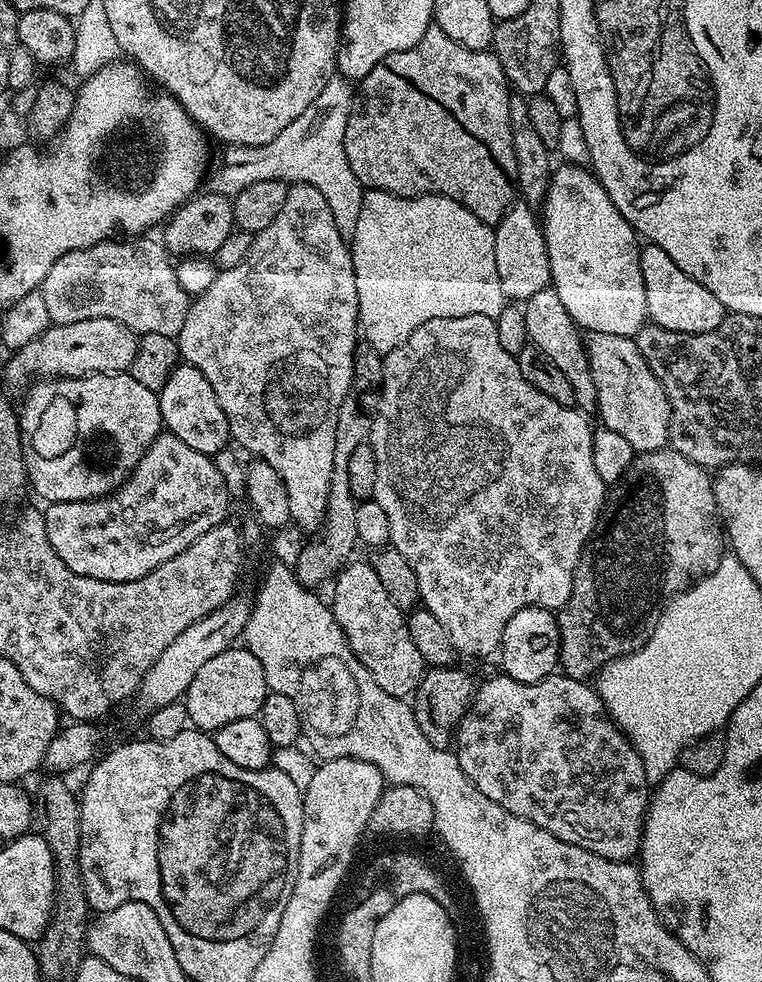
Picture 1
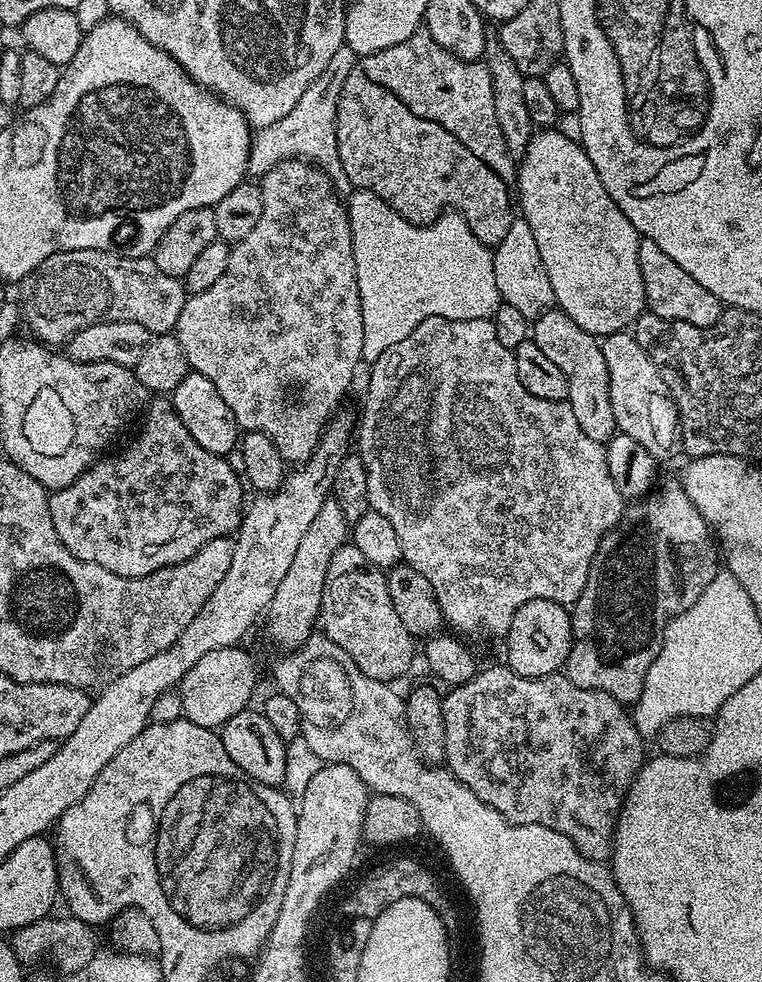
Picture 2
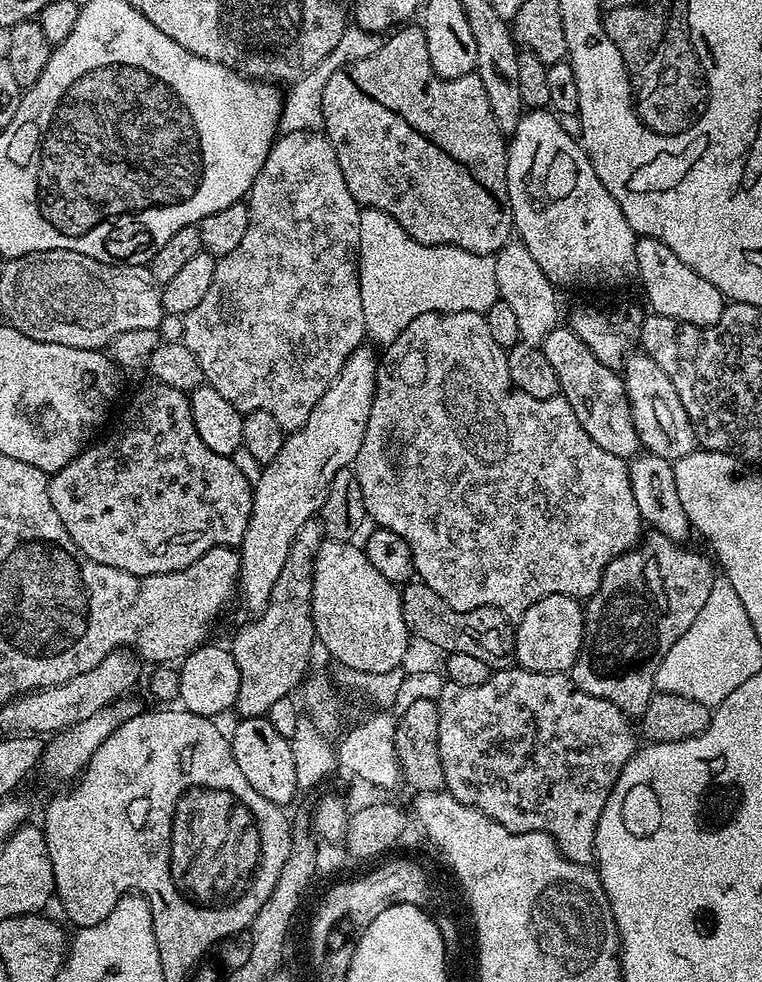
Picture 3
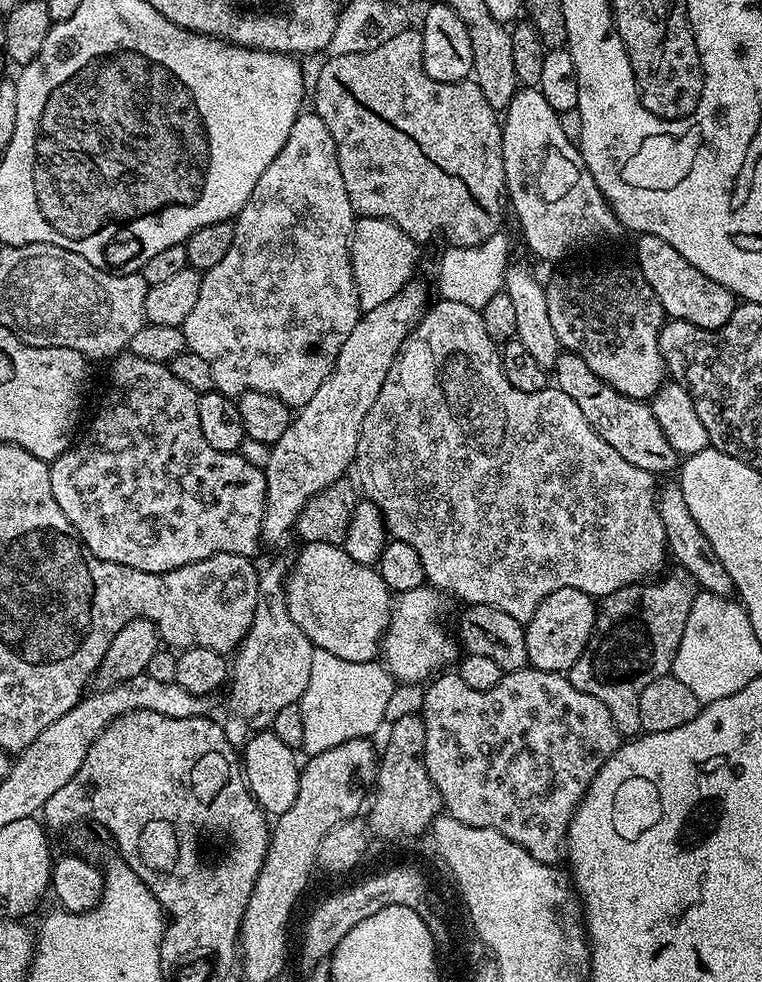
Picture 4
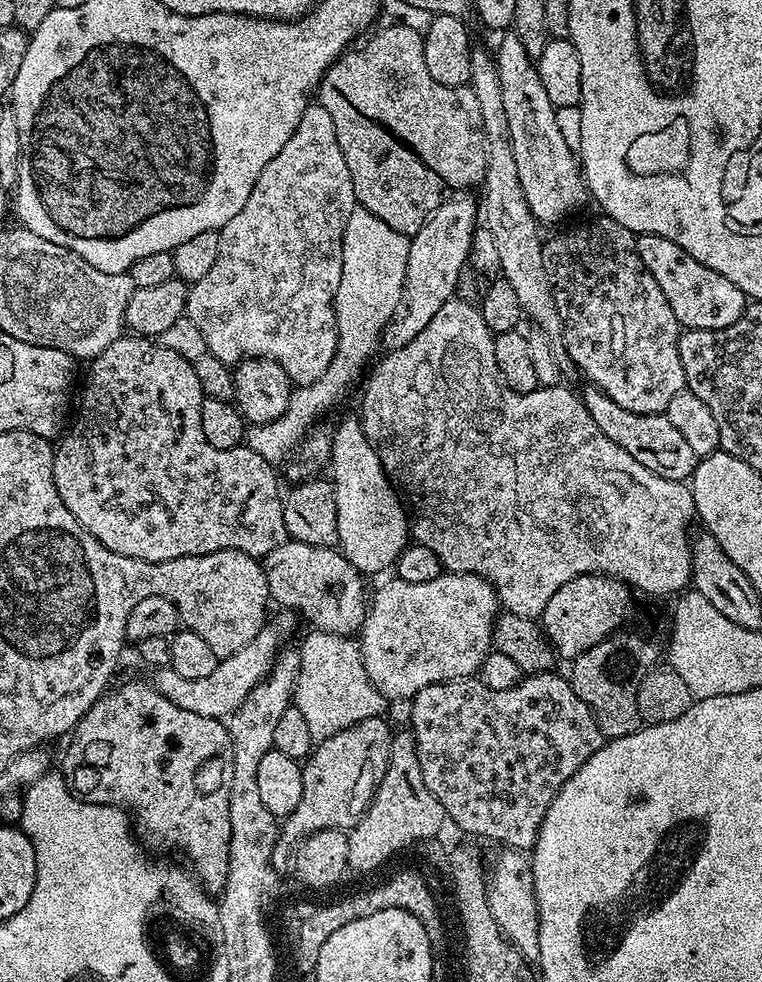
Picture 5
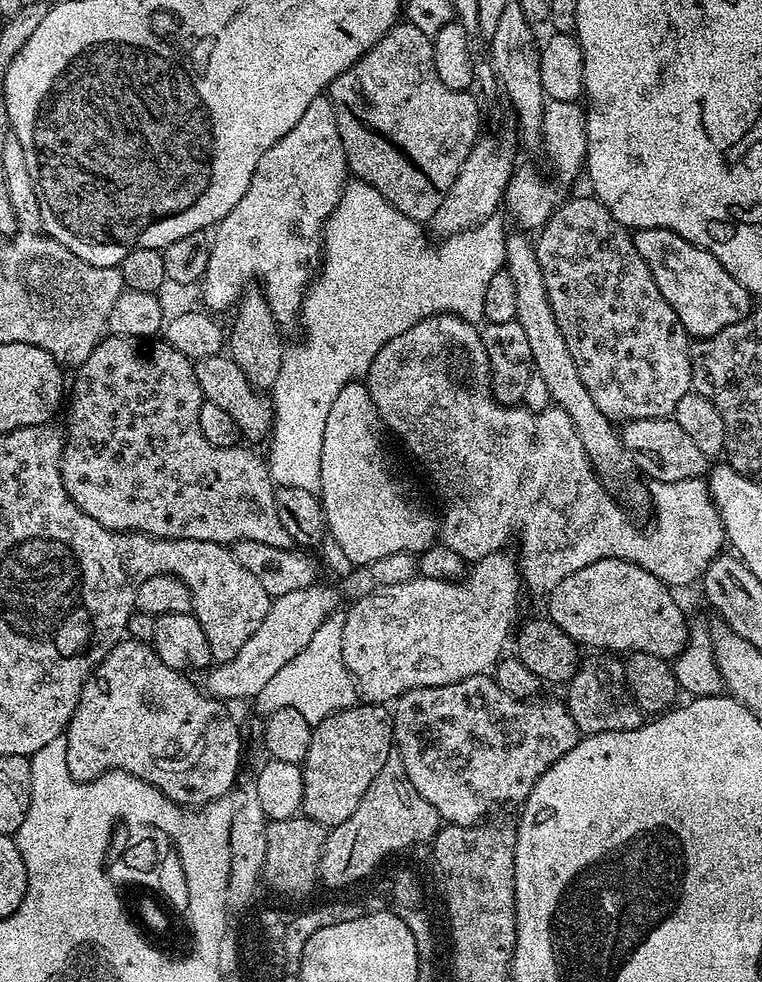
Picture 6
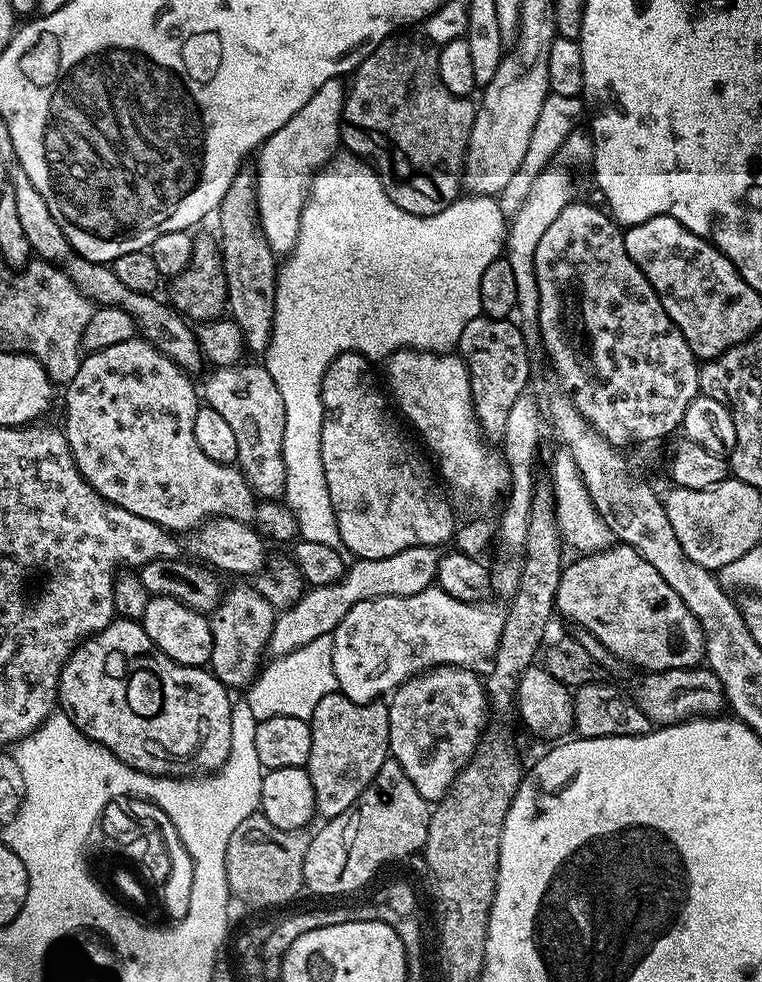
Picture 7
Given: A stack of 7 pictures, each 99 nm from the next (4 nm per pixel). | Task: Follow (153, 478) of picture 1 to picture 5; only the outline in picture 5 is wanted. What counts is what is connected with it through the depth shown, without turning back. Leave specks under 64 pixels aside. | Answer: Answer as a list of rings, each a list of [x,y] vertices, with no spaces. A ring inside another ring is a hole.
[[[121,334],[117,340],[110,342],[102,354],[98,354],[90,362],[92,368],[88,372],[88,381],[84,384],[84,393],[80,396],[80,413],[76,421],[63,433],[64,441],[55,445],[54,451],[54,486],[58,486],[58,494],[62,502],[66,502],[66,510],[82,522],[82,526],[91,536],[98,538],[106,550],[114,550],[114,554],[126,554],[130,558],[138,558],[146,562],[166,562],[170,558],[186,558],[210,554],[214,550],[242,550],[242,554],[262,558],[270,550],[282,546],[288,540],[286,522],[282,518],[282,487],[276,481],[277,469],[262,454],[254,454],[246,446],[218,450],[218,446],[210,446],[206,442],[206,434],[202,434],[202,402],[205,395],[200,389],[195,363],[182,354],[174,354],[174,350],[166,350],[155,339],[135,334]]]

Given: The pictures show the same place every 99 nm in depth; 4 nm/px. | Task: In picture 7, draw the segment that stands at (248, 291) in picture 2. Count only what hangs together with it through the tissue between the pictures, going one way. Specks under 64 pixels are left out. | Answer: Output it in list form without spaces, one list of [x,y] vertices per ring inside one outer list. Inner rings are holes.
[[[331,80],[325,82],[319,88],[318,94],[286,122],[286,126],[279,128],[274,135],[264,141],[258,149],[258,155],[255,157],[256,168],[254,175],[256,178],[256,218],[259,231],[262,233],[265,242],[271,246],[272,251],[277,254],[287,254],[291,252],[294,242],[298,238],[298,230],[302,222],[302,210],[308,201],[308,191],[312,185],[312,179],[317,172],[337,155],[340,144],[340,124],[344,120],[344,98],[346,88],[340,80]]]

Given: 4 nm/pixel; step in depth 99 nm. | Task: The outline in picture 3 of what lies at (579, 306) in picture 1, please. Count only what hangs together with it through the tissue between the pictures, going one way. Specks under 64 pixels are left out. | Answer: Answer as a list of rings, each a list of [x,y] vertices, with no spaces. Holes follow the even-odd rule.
[[[542,108],[525,111],[524,117],[520,119],[518,126],[507,141],[507,146],[506,186],[508,187],[508,201],[512,211],[512,227],[519,243],[524,244],[526,250],[530,250],[534,262],[538,262],[538,266],[542,266],[542,270],[550,283],[557,286],[563,286],[563,284],[624,284],[628,279],[633,279],[636,276],[637,234],[630,226],[630,222],[626,222],[626,214],[622,214],[622,210],[618,206],[618,202],[614,202],[610,190],[606,190],[606,186],[602,186],[590,158],[584,153],[584,145],[580,143],[579,139],[571,137],[570,134],[566,134],[565,130],[562,130],[559,115]]]

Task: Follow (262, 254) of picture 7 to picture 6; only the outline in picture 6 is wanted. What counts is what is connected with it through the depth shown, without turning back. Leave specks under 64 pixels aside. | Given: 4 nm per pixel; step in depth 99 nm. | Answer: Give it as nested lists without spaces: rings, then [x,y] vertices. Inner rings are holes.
[[[252,286],[240,297],[239,304],[234,309],[236,321],[226,336],[226,352],[242,369],[242,374],[250,378],[255,388],[271,390],[274,382],[278,382],[278,370],[282,370],[282,358],[286,341],[280,337],[282,326],[274,318],[268,300],[259,287]]]

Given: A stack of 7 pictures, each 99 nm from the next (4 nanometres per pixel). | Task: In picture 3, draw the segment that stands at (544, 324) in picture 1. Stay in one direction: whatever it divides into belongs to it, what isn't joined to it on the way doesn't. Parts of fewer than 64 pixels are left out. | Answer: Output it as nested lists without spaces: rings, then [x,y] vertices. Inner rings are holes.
[[[557,326],[550,330],[542,347],[554,374],[558,374],[560,395],[570,402],[570,410],[574,410],[574,418],[578,418],[582,430],[586,430],[602,450],[610,450],[610,454],[615,456],[635,457],[642,445],[634,426],[623,375],[617,369],[598,362],[571,326]]]

